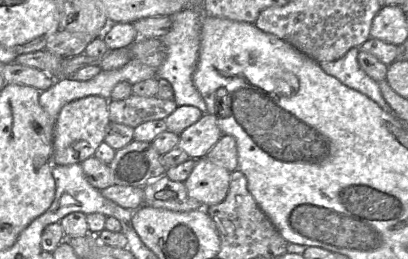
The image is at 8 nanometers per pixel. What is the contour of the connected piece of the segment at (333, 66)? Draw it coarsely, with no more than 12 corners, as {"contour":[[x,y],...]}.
{"contour":[[359,47],[319,64],[325,73],[392,112],[378,82],[357,59]]}

